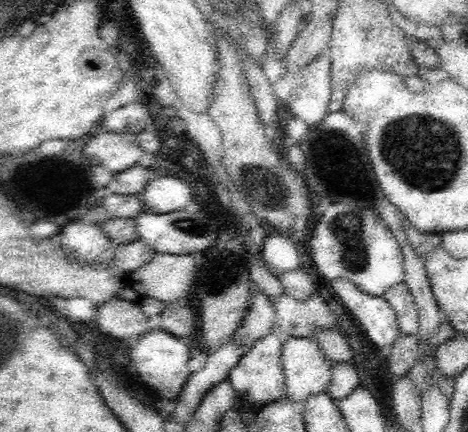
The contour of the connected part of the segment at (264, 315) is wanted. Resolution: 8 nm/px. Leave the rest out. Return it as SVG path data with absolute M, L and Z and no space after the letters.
M253 290L251 308L233 336L235 342L245 344L243 354L247 354L263 336L273 332L275 320L277 320L277 316L275 316L273 302L267 296L263 296L261 290Z

